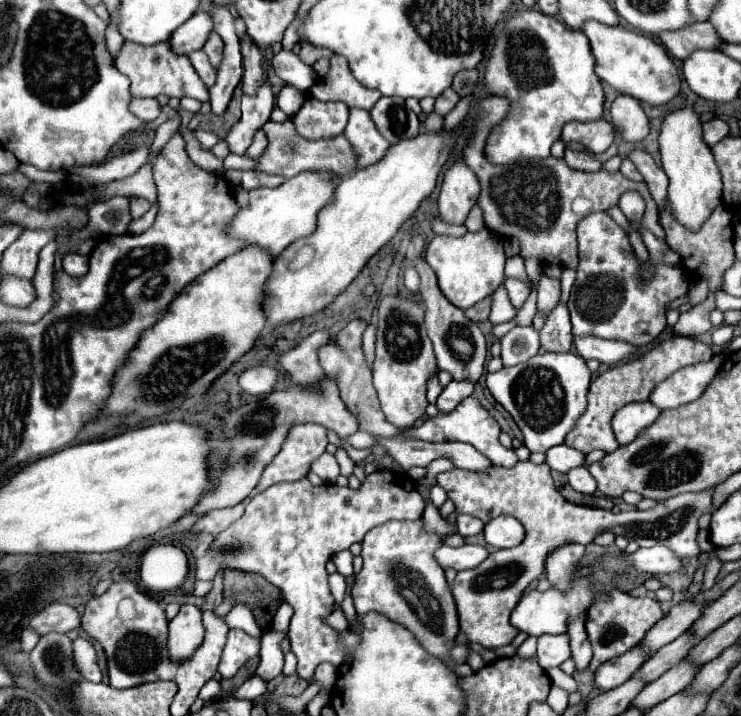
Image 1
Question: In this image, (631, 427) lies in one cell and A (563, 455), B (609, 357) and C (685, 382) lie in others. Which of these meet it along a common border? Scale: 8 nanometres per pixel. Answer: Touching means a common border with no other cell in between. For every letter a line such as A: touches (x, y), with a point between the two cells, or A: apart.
A: apart
B: apart
C: touches (655, 404)

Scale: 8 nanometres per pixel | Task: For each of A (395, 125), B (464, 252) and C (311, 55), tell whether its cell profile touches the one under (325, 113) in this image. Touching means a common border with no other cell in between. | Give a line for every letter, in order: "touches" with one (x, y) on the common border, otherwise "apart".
A: apart
B: apart
C: apart

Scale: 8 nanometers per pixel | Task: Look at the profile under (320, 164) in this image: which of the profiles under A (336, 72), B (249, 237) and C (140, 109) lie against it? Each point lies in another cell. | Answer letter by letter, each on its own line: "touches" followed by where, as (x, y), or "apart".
A: apart
B: touches (313, 171)
C: apart

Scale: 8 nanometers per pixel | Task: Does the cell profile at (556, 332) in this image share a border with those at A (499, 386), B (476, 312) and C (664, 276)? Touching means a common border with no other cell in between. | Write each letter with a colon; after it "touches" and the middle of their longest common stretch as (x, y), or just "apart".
A: touches (558, 352)
B: apart
C: touches (570, 319)

